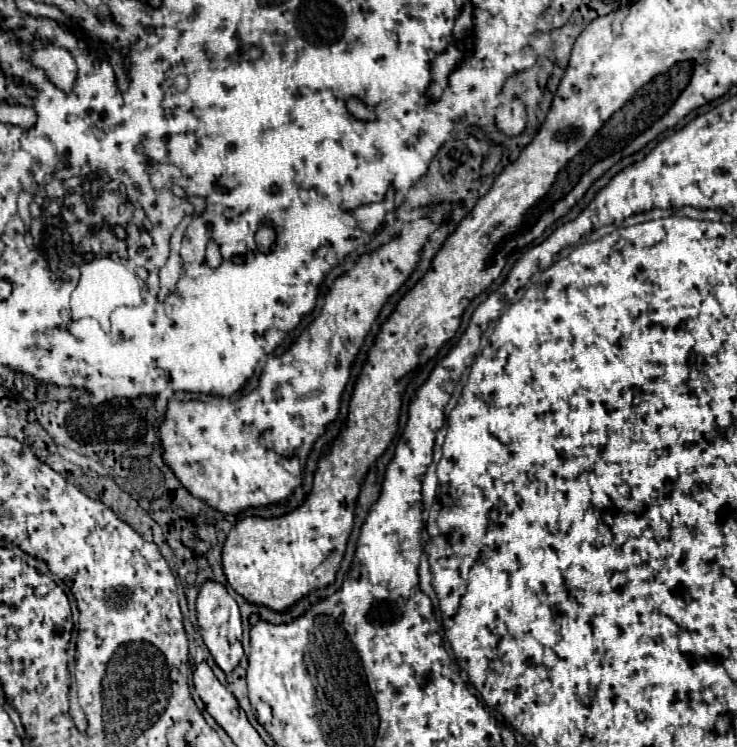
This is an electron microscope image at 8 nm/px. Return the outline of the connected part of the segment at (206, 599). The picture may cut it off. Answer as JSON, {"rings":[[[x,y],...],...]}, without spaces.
{"rings":[[[205,581],[199,597],[197,597],[197,621],[201,627],[201,637],[207,649],[211,651],[215,663],[225,671],[231,673],[239,661],[243,659],[243,645],[241,645],[241,615],[235,599],[227,593],[227,589],[219,583]]]}

